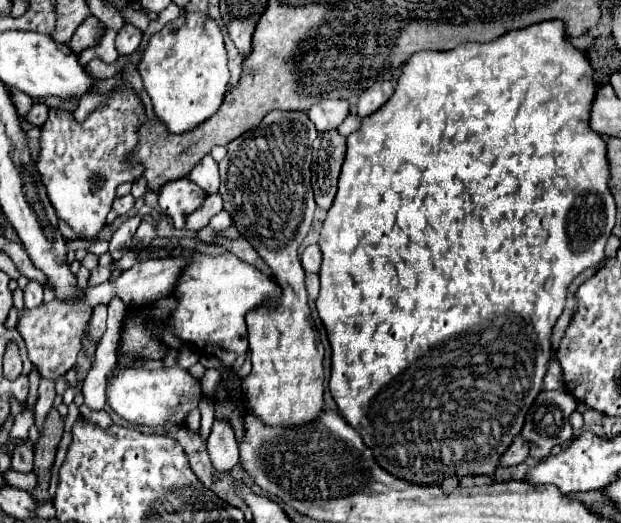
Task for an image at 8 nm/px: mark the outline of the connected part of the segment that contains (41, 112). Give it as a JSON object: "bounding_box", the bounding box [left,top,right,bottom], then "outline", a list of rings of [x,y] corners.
{"bounding_box":[24,103,48,127],"outline":[[[34,103],[32,109],[26,113],[24,119],[26,119],[28,123],[32,123],[34,127],[42,127],[44,121],[46,121],[46,117],[48,117],[48,105],[44,105],[44,103]]]}

